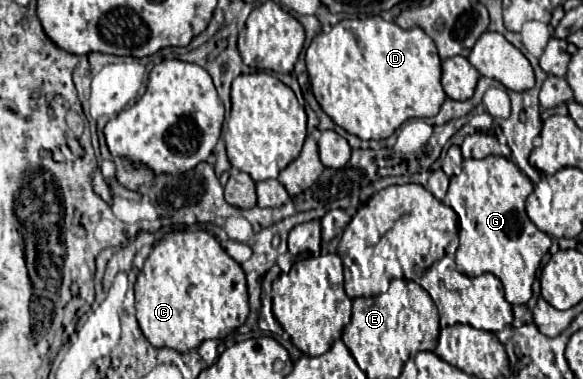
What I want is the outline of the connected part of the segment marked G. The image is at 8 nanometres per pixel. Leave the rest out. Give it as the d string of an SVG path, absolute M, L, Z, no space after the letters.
M490 155L486 159L466 159L462 173L450 179L444 197L444 205L452 207L458 215L460 245L455 254L458 271L468 277L482 273L496 275L506 289L506 301L512 305L528 303L540 261L552 245L552 239L524 211L524 201L532 189L532 181L522 175L516 163Z

